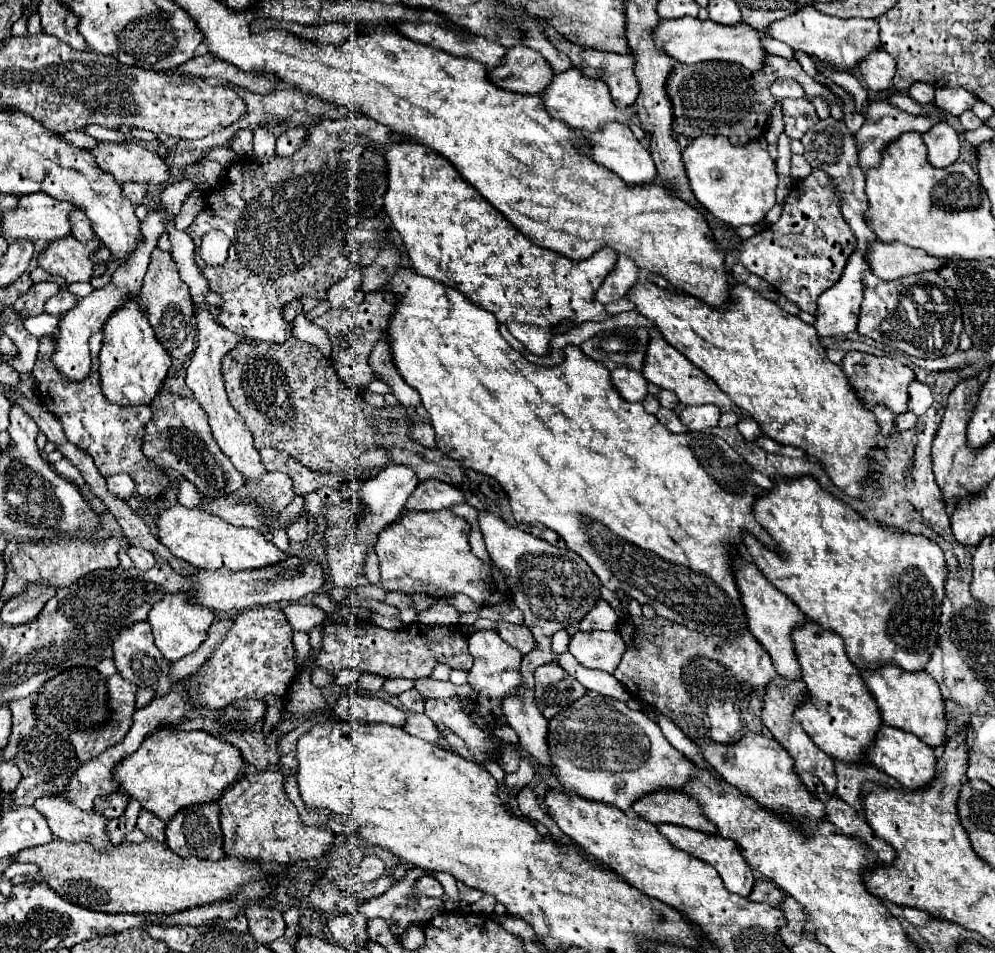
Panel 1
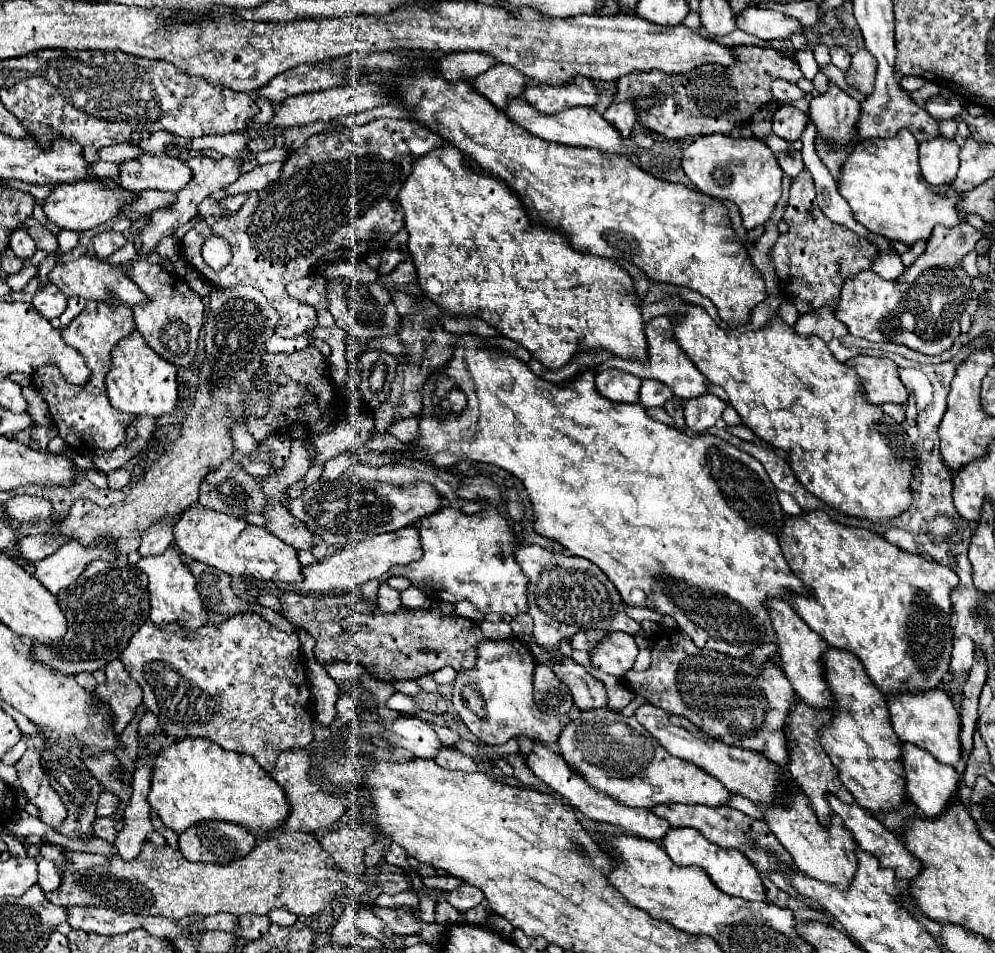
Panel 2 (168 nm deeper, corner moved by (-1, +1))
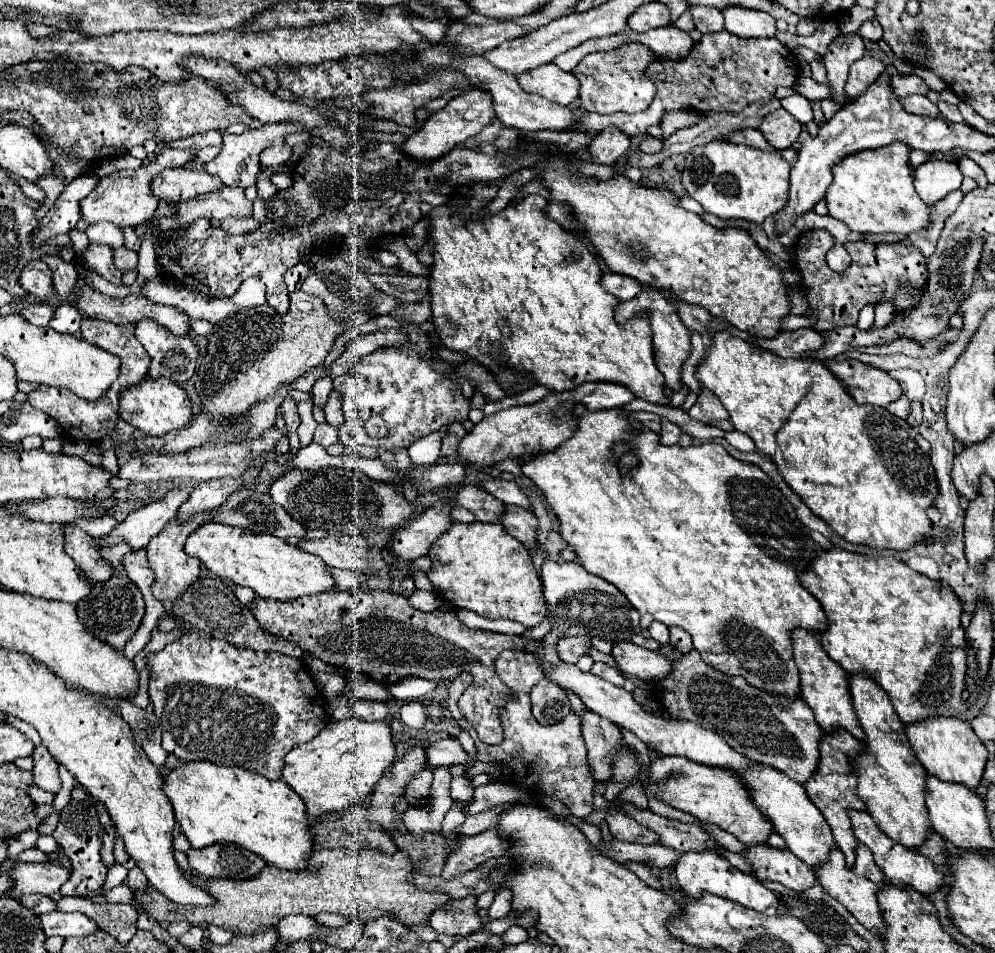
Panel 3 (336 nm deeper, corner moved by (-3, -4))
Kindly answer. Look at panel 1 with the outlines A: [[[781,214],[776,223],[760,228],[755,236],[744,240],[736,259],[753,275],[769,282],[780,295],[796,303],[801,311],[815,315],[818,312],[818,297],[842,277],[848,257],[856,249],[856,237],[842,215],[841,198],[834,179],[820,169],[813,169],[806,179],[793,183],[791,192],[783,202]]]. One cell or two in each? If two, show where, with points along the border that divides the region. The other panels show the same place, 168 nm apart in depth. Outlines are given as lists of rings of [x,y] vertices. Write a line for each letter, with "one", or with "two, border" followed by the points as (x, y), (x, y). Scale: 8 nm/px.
A: one

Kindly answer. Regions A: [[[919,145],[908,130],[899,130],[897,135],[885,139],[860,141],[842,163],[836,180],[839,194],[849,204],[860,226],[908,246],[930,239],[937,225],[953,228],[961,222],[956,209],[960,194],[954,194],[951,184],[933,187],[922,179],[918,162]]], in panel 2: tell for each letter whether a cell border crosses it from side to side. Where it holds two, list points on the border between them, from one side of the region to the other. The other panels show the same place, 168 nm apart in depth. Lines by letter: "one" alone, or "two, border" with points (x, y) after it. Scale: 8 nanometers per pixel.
A: one

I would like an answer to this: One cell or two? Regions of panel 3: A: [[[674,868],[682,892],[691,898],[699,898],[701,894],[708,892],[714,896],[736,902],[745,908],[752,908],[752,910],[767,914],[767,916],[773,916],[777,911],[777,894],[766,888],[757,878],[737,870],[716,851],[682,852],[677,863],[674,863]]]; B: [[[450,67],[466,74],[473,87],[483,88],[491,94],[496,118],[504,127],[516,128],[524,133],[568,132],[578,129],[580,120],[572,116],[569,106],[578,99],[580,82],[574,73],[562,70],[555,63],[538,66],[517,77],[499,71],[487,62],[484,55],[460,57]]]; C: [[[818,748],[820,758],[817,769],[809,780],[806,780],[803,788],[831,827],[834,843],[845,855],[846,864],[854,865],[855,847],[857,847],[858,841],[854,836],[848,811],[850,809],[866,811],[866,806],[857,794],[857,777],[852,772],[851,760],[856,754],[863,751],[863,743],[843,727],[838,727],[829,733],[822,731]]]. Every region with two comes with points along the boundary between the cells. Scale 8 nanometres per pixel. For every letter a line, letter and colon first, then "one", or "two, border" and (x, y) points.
A: one
B: two, border (516, 77), (517, 83), (525, 91), (568, 107)
C: one

